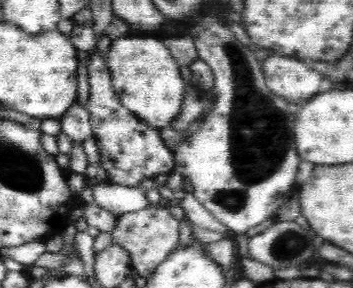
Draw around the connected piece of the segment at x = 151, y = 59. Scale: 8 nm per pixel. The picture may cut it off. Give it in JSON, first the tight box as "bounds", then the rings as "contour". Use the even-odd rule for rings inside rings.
{"bounds":[105,34,184,129],"contour":[[[128,34],[112,40],[105,54],[111,81],[122,106],[155,129],[170,126],[180,114],[184,86],[178,62],[156,38],[140,38]]]}

